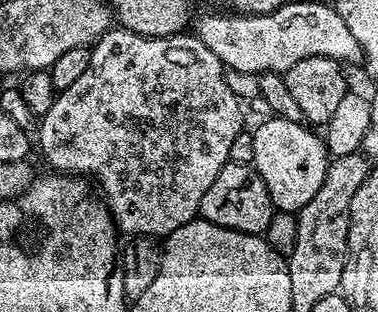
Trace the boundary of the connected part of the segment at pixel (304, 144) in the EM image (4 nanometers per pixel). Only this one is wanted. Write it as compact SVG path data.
M267 116L267 121L259 129L253 130L255 171L264 179L264 187L268 187L268 195L272 199L275 210L280 213L297 214L320 191L320 183L324 183L324 175L332 160L326 152L326 143L318 137L313 128L302 121L290 121L286 117Z

